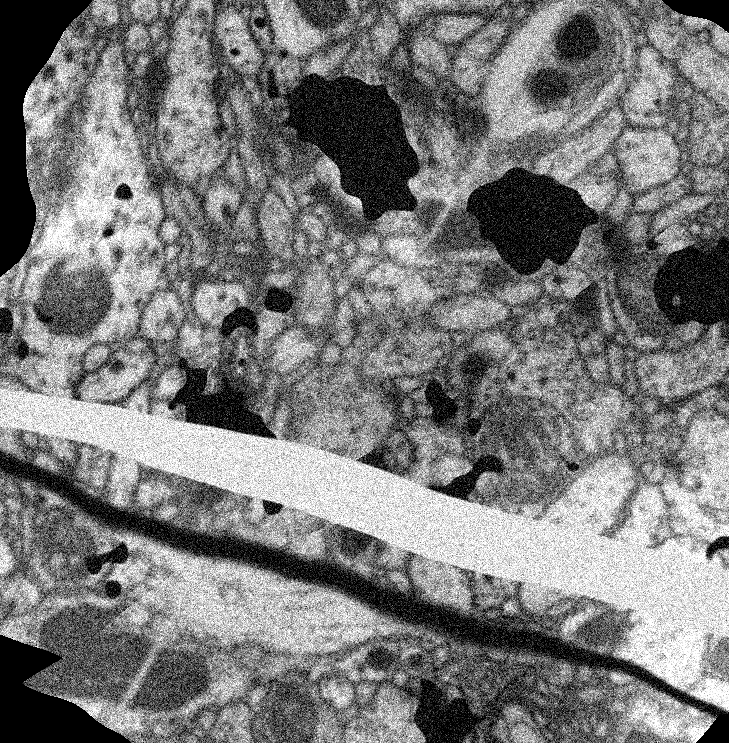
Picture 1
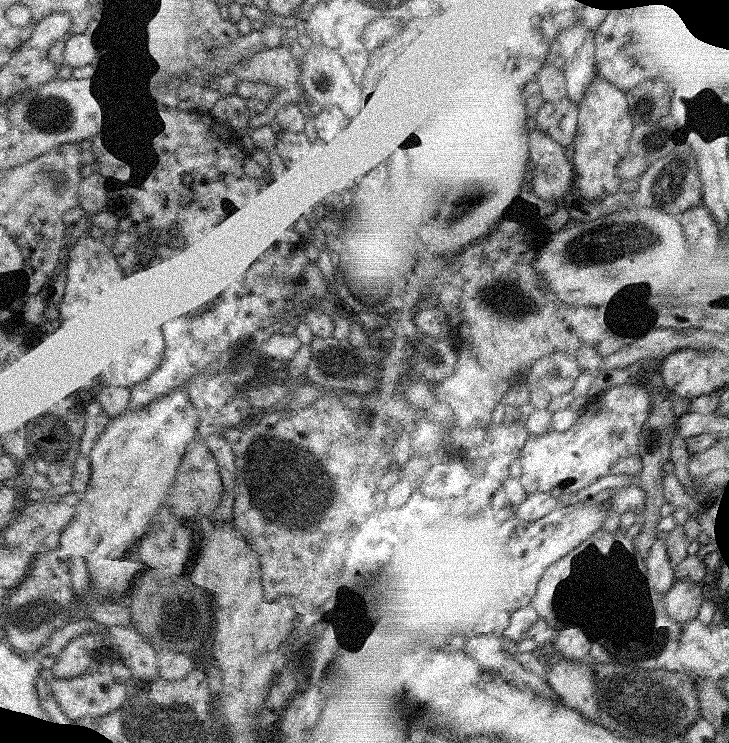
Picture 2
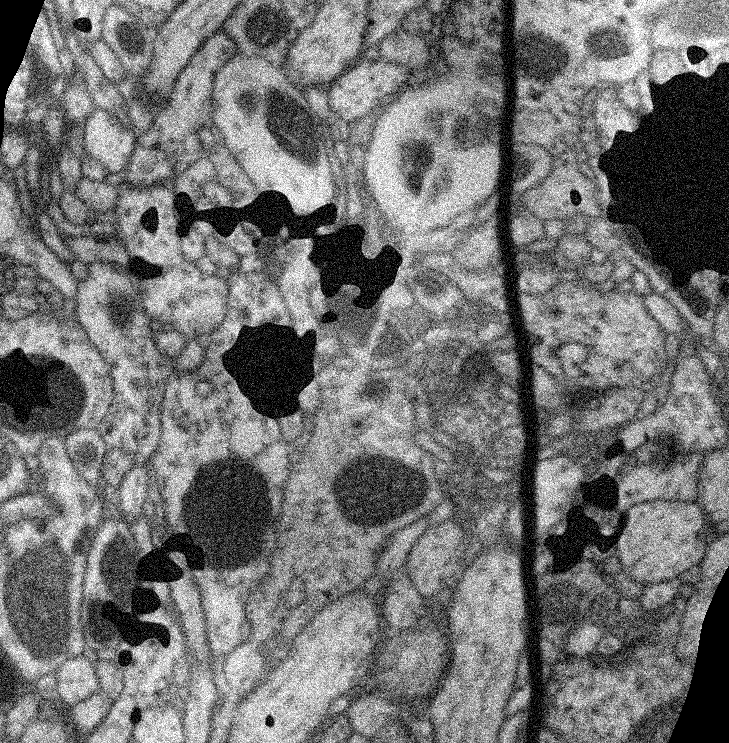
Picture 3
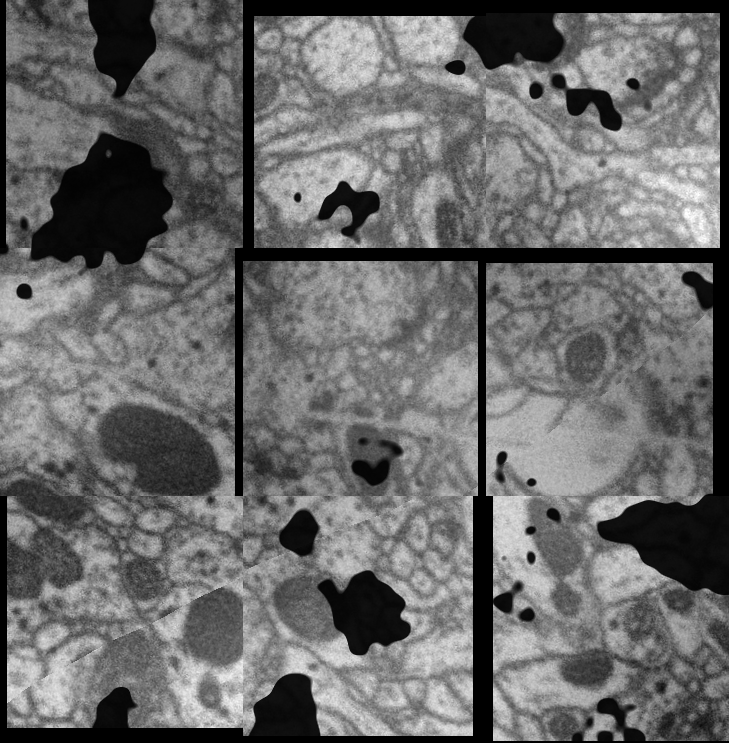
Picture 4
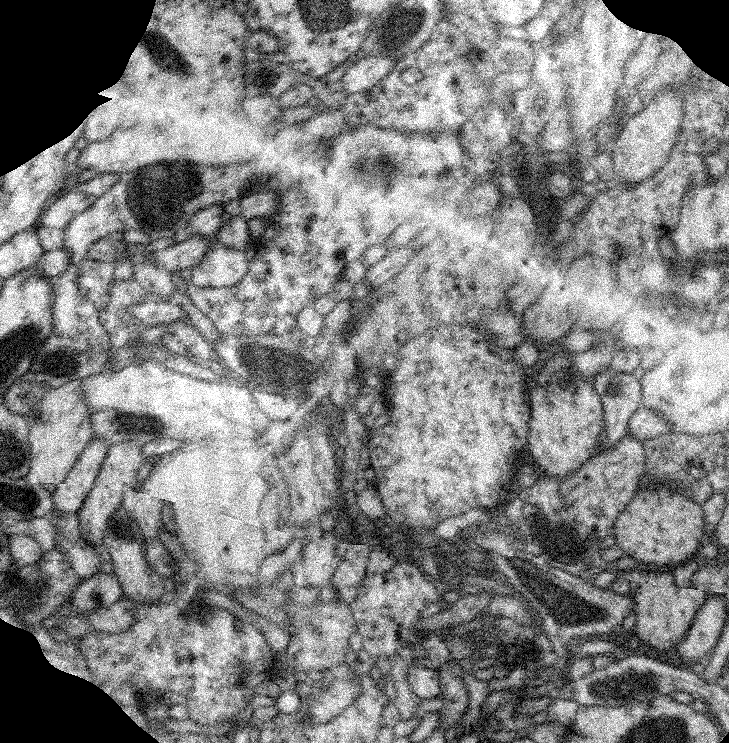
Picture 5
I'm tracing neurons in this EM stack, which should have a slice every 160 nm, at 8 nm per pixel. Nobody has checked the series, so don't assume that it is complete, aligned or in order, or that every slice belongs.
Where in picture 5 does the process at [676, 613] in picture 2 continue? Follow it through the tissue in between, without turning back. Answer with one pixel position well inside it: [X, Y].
[34, 172]

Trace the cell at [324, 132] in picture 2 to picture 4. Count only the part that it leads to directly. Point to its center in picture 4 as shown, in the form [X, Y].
[533, 361]

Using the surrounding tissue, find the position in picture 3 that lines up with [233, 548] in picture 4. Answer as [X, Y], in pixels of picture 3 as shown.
[157, 390]

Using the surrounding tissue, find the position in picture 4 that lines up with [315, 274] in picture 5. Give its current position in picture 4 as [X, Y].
[275, 485]

